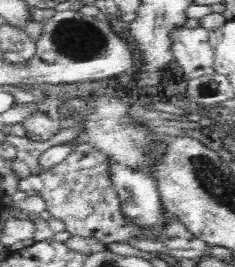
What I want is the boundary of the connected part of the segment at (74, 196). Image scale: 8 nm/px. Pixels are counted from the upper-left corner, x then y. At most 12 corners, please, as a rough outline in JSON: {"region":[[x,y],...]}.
{"region":[[89,144],[19,178],[75,236],[195,240],[167,211],[154,235],[123,213],[109,159]]}

